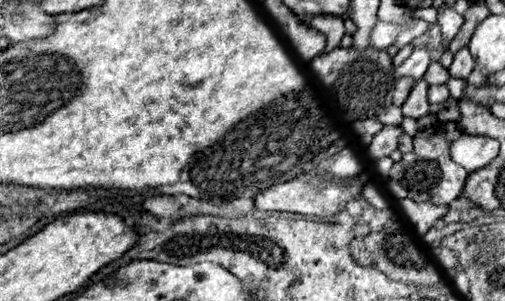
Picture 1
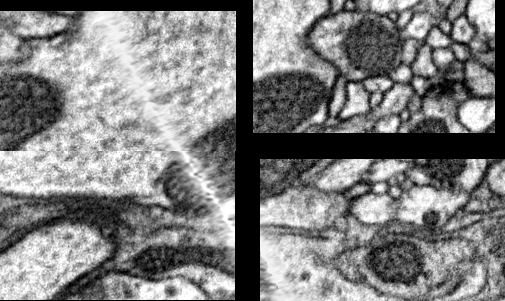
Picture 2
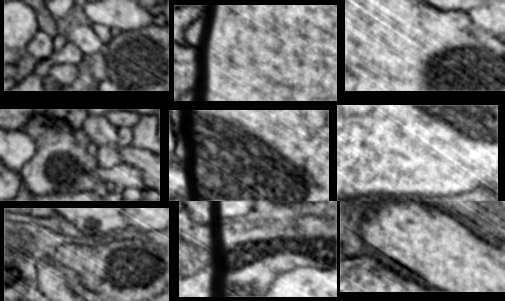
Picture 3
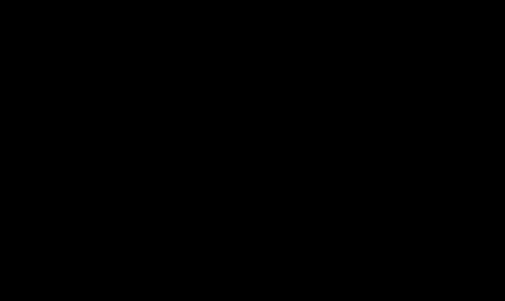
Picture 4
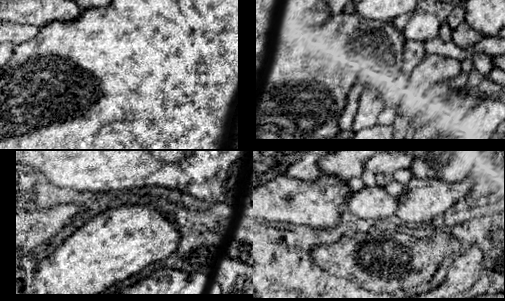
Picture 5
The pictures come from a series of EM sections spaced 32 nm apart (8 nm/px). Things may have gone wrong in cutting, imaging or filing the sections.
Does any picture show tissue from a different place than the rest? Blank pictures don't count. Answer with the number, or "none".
none

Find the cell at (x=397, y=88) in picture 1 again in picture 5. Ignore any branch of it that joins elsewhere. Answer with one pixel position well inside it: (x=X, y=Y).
(x=414, y=52)

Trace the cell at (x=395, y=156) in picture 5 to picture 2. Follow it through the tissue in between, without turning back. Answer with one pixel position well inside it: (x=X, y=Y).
(x=382, y=170)

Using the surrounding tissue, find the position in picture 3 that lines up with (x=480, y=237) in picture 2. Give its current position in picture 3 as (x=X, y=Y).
(x=42, y=242)

